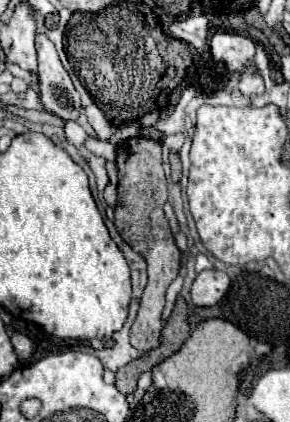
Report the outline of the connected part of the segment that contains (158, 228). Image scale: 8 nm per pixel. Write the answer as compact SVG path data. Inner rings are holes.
M131 138L119 144L117 156L119 168L119 204L115 208L115 228L121 238L147 260L149 282L145 286L137 320L131 326L131 346L139 350L139 356L161 346L163 308L167 286L177 278L181 266L181 250L175 246L163 204L167 202L167 180L161 166L161 144L147 138Z

